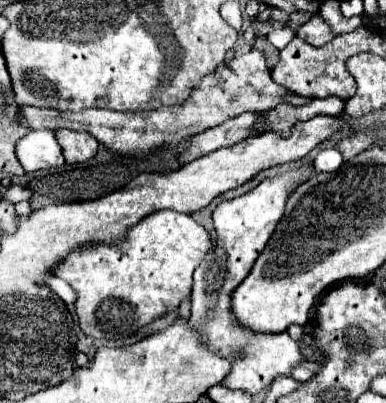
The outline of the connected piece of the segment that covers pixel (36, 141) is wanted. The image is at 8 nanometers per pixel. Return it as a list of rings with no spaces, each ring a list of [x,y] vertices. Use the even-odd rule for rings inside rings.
[[[33,130],[17,142],[17,158],[25,172],[63,166],[65,158],[53,130]]]

